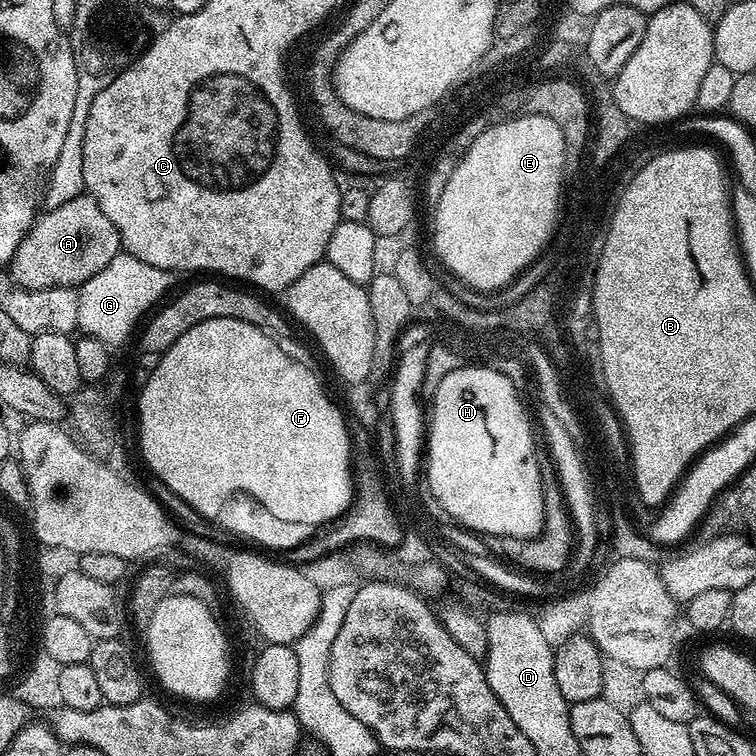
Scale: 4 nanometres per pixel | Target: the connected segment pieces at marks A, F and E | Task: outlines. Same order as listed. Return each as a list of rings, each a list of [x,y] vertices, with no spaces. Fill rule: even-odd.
[[[83,194],[64,202],[57,209],[37,215],[36,222],[25,234],[10,265],[12,284],[18,288],[46,290],[47,288],[79,289],[102,266],[122,251],[114,222],[98,210],[94,198]]]
[[[210,318],[198,322],[186,334],[170,346],[170,350],[162,353],[158,366],[149,375],[149,380],[139,389],[140,394],[140,452],[148,463],[148,468],[155,479],[163,482],[178,498],[188,500],[190,506],[199,506],[208,510],[220,501],[223,495],[229,495],[232,488],[249,488],[255,490],[273,511],[281,515],[284,520],[320,520],[324,525],[337,520],[348,511],[354,495],[354,451],[348,441],[348,428],[340,417],[340,412],[328,401],[322,385],[316,381],[316,376],[308,372],[304,364],[292,364],[288,356],[280,348],[276,348],[277,341],[263,328],[254,326],[250,322],[238,322],[234,318]]]
[[[545,116],[505,122],[503,128],[491,128],[488,136],[476,140],[468,160],[450,178],[448,192],[440,200],[440,220],[435,223],[440,230],[430,233],[432,244],[451,275],[482,292],[505,288],[539,257],[536,255],[540,251],[545,251],[552,236],[554,182],[560,173],[559,140],[550,118]]]

